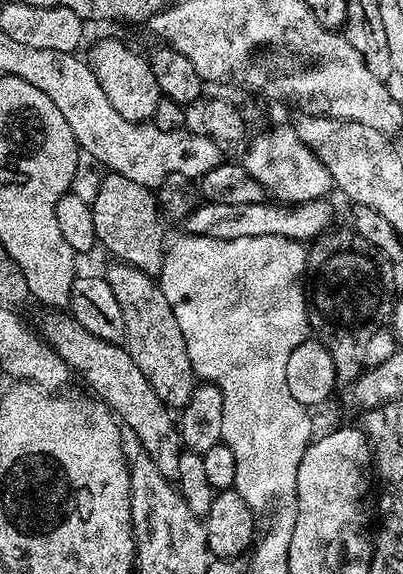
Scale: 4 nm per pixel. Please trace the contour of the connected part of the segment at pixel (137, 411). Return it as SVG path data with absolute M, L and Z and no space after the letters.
M54 310L49 315L46 325L40 328L42 339L68 365L71 373L78 375L79 372L86 379L87 386L91 388L87 389L91 393L107 404L127 429L130 427L134 431L139 444L137 447L144 454L148 454L148 458L152 458L156 470L160 470L164 478L172 482L177 481L180 474L180 454L184 450L178 425L171 409L167 408L160 398L156 398L156 390L148 386L148 378L140 374L140 366L132 362L130 353L122 344L104 342L104 338L96 338L96 334L90 334L84 326L80 326L80 322L74 320L73 315L65 311Z

